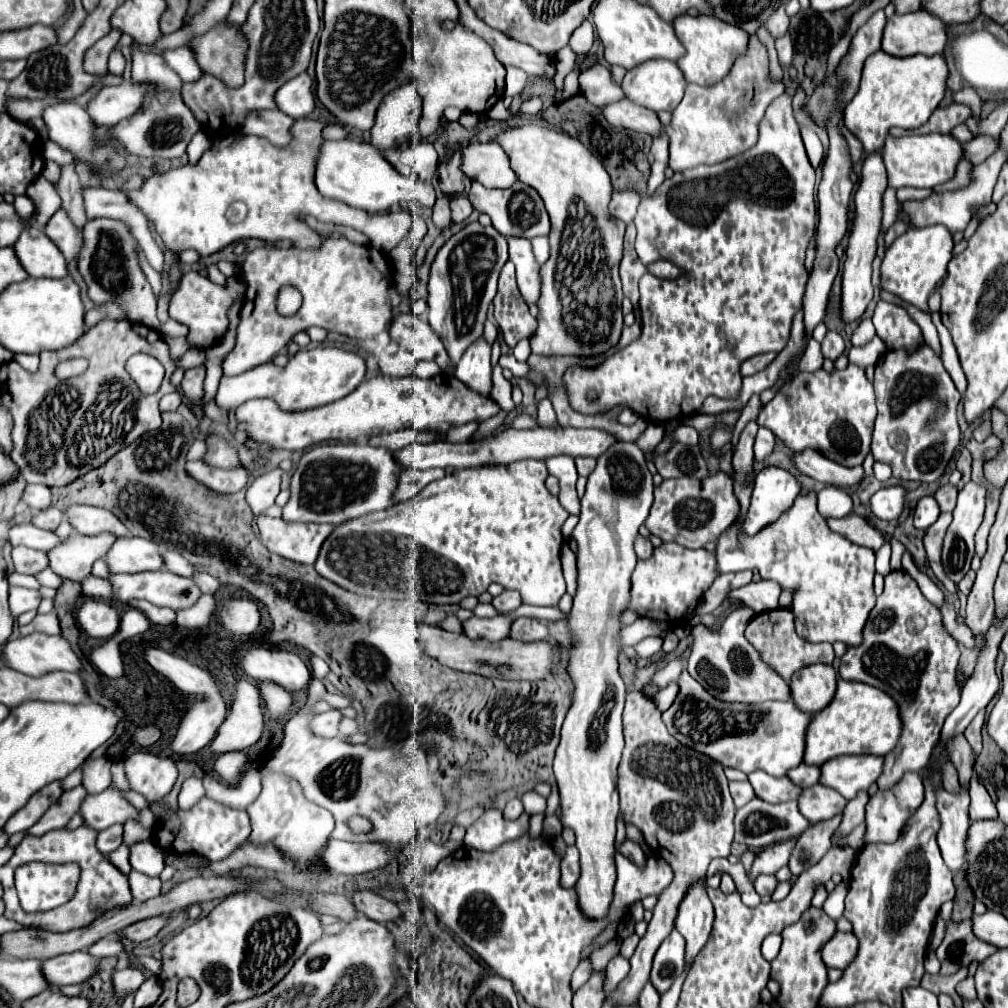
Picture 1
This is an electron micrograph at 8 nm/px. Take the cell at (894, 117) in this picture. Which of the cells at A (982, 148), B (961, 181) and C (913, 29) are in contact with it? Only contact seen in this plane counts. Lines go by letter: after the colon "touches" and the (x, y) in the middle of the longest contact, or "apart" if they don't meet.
A: apart
B: apart
C: touches (909, 55)

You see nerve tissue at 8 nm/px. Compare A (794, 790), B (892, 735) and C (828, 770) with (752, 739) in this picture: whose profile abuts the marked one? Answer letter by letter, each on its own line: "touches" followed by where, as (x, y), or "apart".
A: touches (767, 773)
B: touches (805, 738)
C: apart

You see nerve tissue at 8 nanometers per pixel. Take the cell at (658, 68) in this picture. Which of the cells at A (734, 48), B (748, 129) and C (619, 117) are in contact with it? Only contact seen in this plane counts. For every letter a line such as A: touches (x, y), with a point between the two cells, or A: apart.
A: touches (682, 72)
B: touches (683, 97)
C: touches (641, 105)

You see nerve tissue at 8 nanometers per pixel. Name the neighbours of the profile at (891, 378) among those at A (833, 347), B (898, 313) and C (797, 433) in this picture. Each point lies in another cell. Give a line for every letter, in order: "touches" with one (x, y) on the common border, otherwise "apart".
A: apart
B: touches (904, 347)
C: touches (875, 416)

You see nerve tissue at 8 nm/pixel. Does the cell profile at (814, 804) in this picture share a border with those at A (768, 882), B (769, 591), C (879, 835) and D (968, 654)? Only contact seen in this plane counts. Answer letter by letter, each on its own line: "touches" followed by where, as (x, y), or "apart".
A: apart
B: apart
C: apart
D: apart

